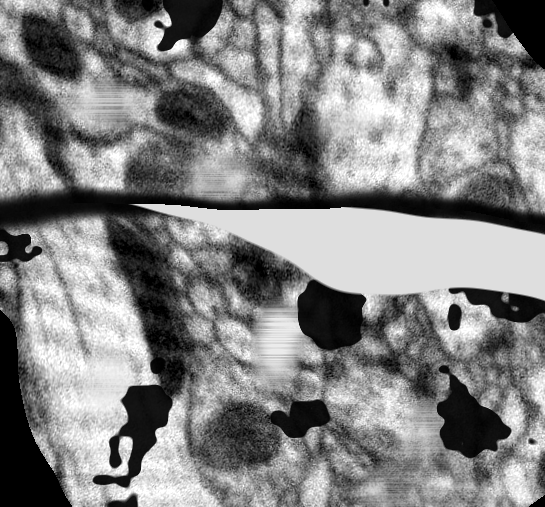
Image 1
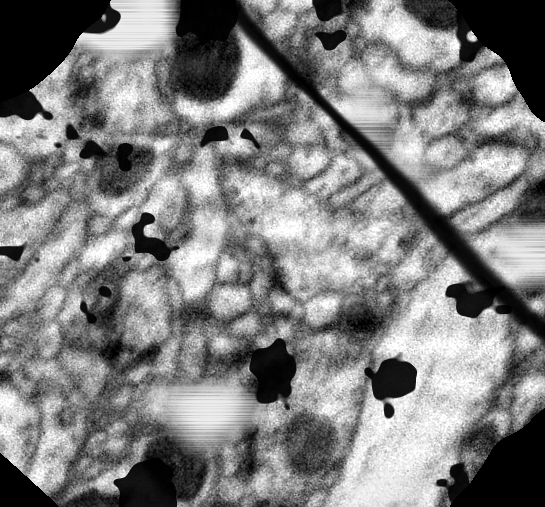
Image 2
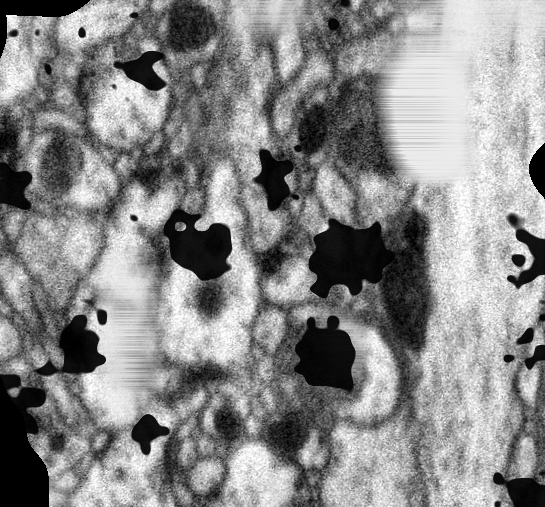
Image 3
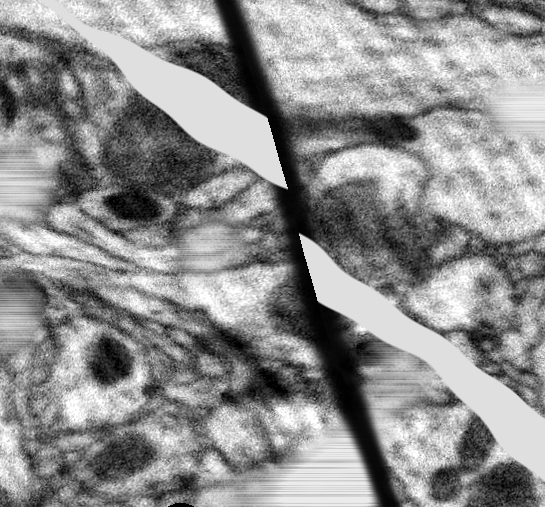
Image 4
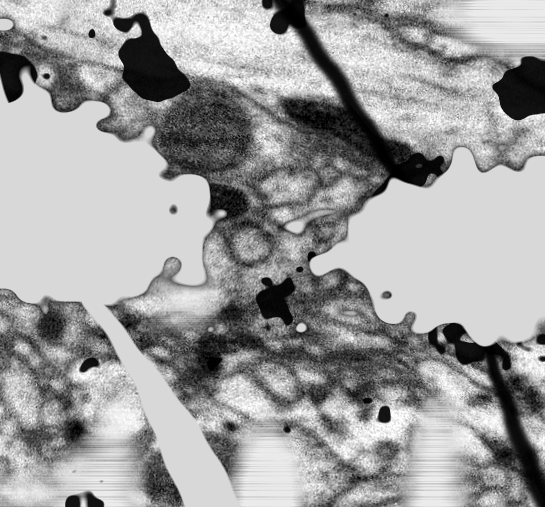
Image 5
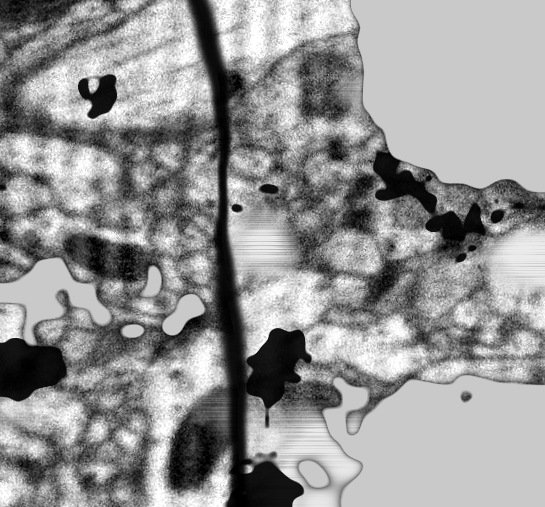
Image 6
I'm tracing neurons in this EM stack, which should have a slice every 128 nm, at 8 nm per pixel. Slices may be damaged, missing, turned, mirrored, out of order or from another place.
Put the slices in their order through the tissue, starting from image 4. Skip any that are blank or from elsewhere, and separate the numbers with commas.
4, 3, 5, 1, 6, 2

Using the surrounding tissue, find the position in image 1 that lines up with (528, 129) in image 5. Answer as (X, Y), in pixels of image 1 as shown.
(11, 173)

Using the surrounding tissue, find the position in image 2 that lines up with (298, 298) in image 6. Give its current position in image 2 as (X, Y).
(190, 243)

